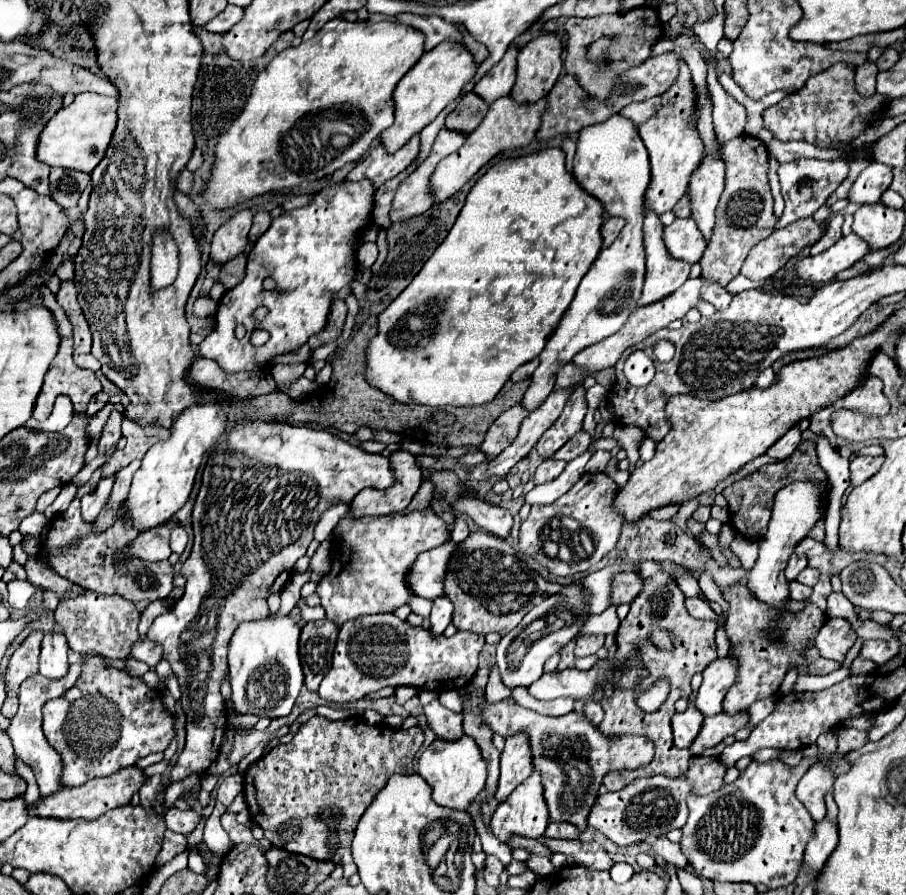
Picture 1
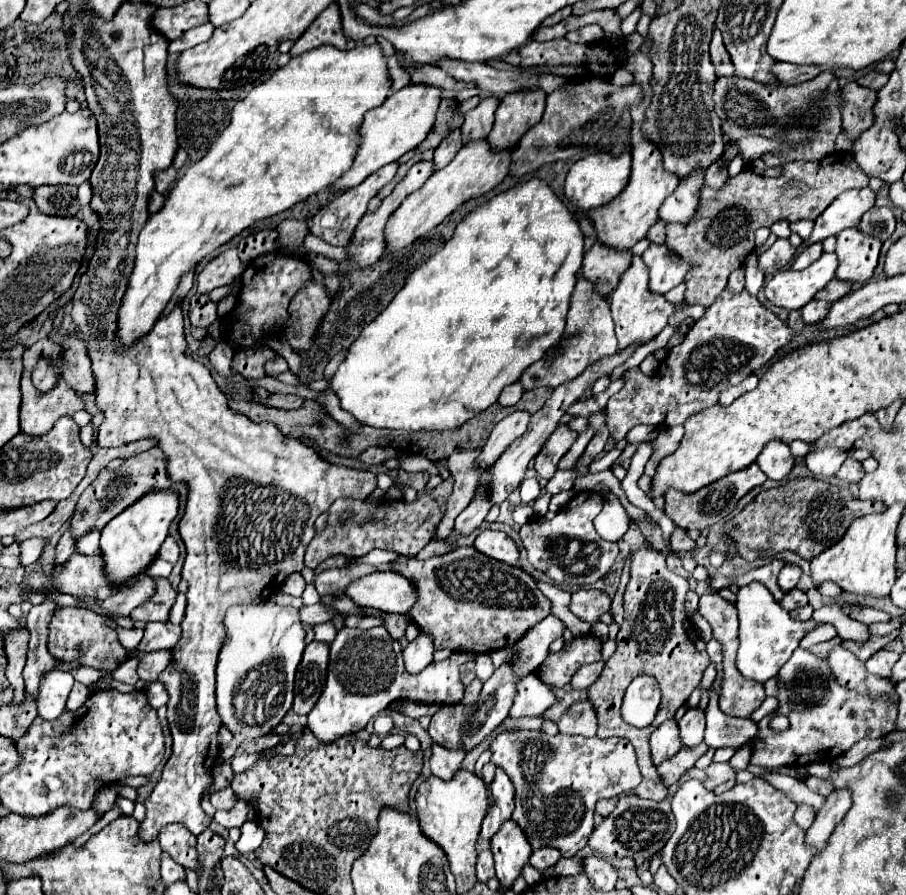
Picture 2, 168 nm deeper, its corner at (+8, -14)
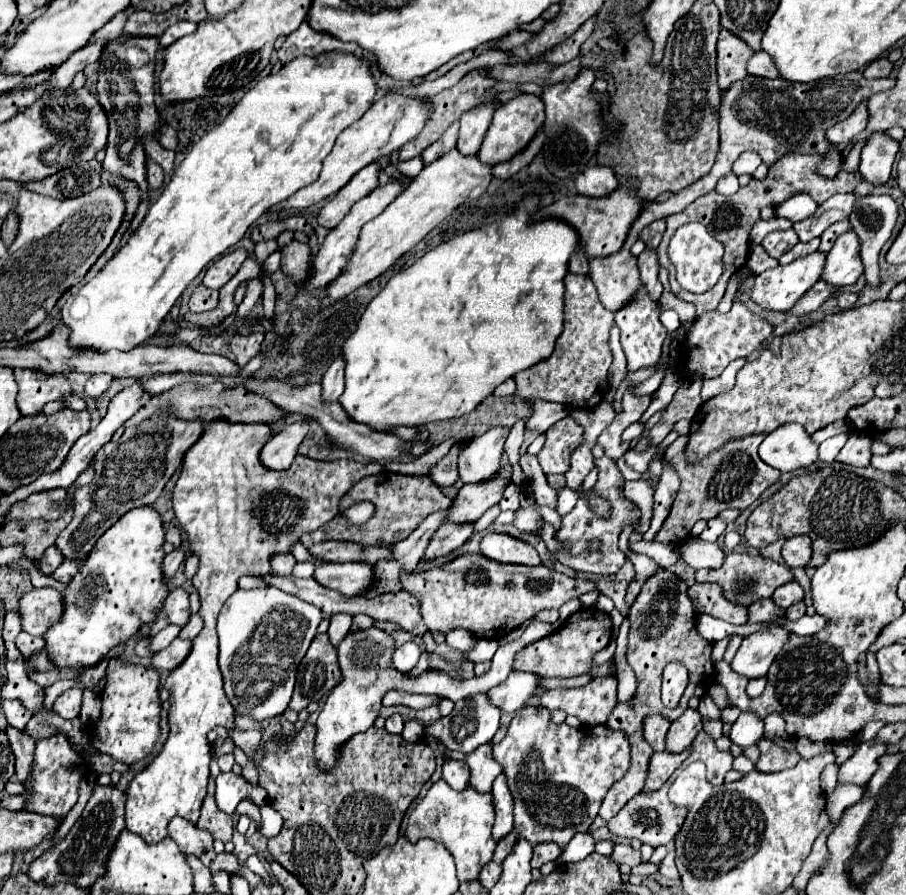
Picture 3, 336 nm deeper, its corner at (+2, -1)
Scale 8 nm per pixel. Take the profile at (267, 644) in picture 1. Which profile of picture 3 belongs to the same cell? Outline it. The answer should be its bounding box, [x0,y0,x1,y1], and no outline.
[218,586,324,720]

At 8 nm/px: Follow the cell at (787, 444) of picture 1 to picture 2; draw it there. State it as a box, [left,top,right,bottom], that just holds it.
[756,441,794,481]

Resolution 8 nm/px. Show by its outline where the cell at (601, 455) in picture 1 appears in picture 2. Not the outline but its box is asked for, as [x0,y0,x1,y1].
[589,447,622,474]

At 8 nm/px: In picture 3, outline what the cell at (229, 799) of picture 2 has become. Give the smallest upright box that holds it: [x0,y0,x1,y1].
[214,772,266,814]

